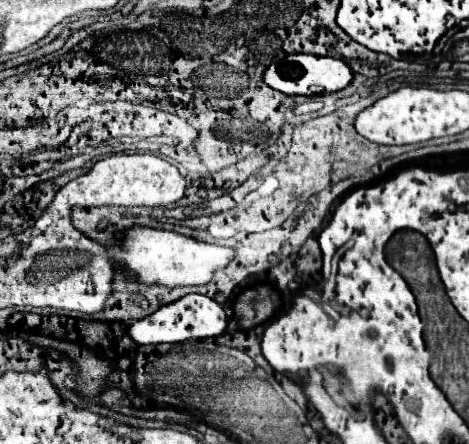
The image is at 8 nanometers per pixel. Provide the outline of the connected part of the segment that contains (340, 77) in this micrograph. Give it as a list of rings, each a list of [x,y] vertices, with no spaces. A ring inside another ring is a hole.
[[[305,53],[287,55],[283,61],[273,63],[265,71],[265,83],[285,95],[319,95],[319,93],[341,91],[351,83],[351,79],[353,79],[353,71],[343,59],[305,55]]]

